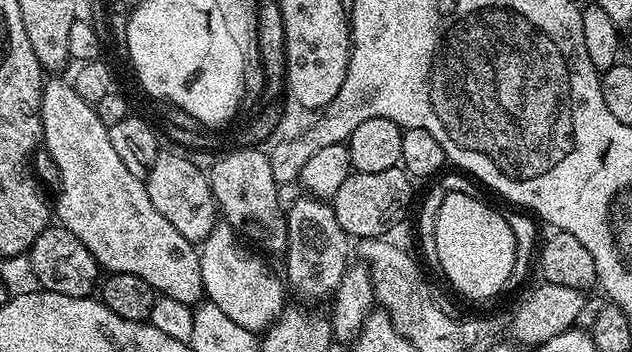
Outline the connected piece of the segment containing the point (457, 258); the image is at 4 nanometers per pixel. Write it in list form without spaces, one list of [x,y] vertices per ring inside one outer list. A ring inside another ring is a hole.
[[[453,191],[438,207],[438,223],[434,223],[435,264],[440,264],[444,277],[464,297],[472,301],[488,301],[509,288],[510,271],[514,271],[516,244],[507,216],[492,205]]]

